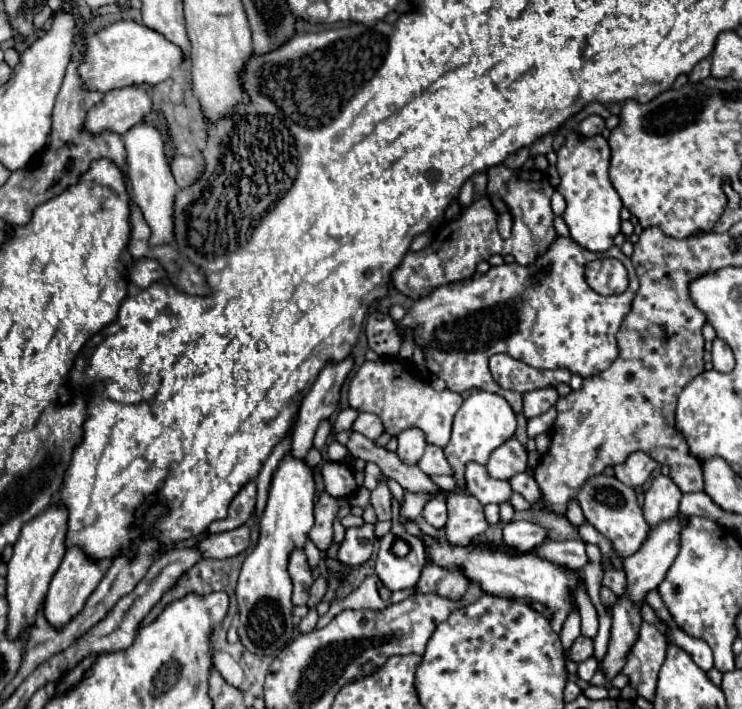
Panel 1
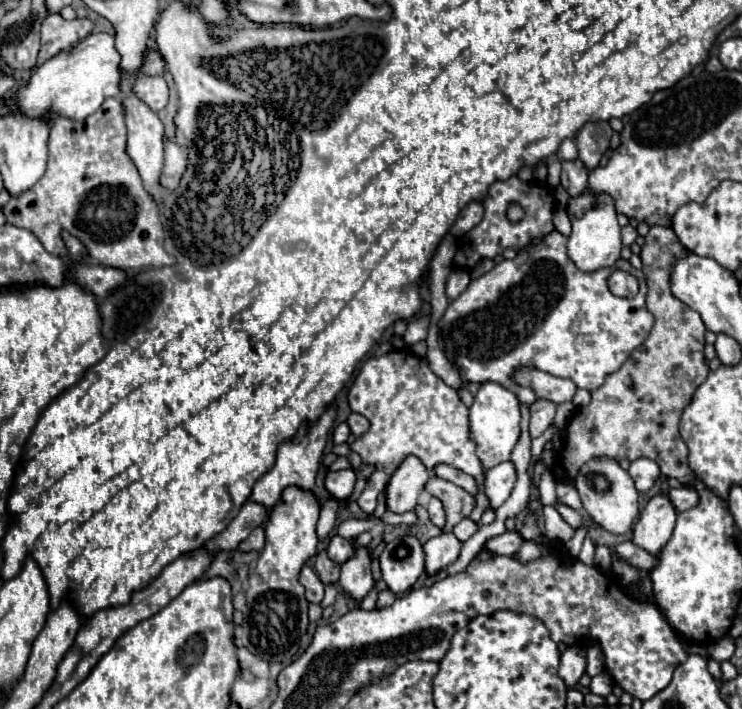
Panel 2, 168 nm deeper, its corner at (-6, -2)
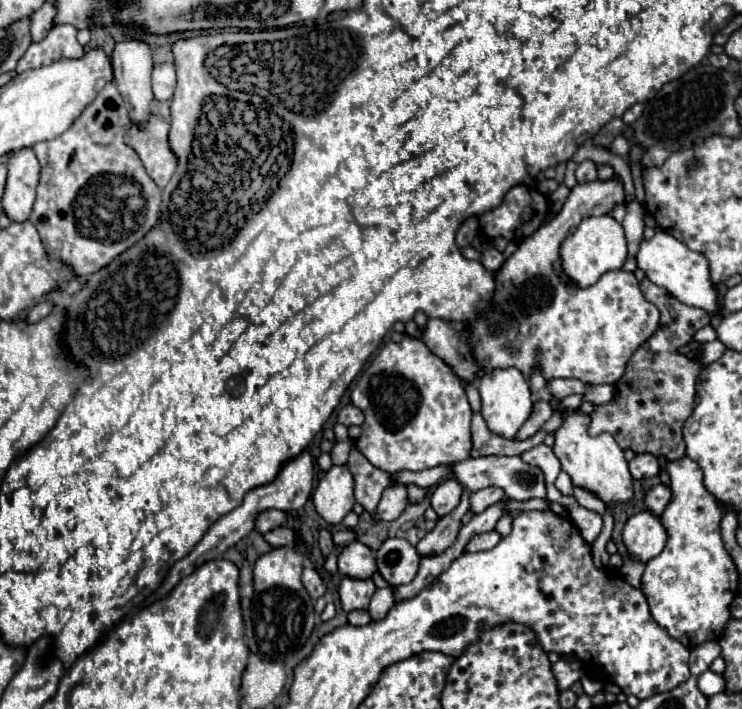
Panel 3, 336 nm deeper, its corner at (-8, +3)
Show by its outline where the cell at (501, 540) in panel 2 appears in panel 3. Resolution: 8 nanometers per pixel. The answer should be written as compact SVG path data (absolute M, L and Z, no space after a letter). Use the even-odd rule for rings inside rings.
M492 530L492 532L484 532L484 534L478 534L478 536L474 536L472 540L470 540L470 544L468 544L468 552L480 552L480 550L492 550L494 546L498 546L498 542L502 540L502 536L496 532L496 530Z

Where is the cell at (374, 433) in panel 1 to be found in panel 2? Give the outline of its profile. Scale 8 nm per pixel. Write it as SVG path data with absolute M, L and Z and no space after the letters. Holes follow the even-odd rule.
M350 413L350 415L348 415L348 419L346 419L346 423L348 423L350 431L352 431L356 437L364 435L364 433L368 431L368 427L370 427L368 419L366 419L366 417L362 417L362 415L358 415L358 413Z

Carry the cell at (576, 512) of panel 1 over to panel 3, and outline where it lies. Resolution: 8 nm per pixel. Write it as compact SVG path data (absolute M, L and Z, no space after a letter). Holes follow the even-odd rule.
M562 470L560 474L558 474L558 478L556 478L556 488L564 494L564 496L572 496L572 490L574 490L574 484L572 484L572 480L570 480L570 476Z

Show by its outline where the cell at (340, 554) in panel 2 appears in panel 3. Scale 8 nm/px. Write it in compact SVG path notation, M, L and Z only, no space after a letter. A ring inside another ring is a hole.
M354 540L342 548L338 556L338 570L342 576L370 578L372 572L376 570L374 552L366 544Z

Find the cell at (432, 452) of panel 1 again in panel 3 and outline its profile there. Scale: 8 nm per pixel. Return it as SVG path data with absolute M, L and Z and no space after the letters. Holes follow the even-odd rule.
M478 456L478 458L468 458L468 462L452 464L450 470L452 470L452 476L456 478L456 482L460 482L470 492L478 492L486 486L500 486L504 490L506 498L514 498L514 500L546 498L544 476L542 476L540 468L526 464L520 456Z

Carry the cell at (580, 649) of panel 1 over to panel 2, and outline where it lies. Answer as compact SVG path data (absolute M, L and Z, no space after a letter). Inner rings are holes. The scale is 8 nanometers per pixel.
M582 645L568 647L560 655L558 677L566 683L568 689L572 689L578 683L578 679L584 675L584 671L586 671L586 649Z

